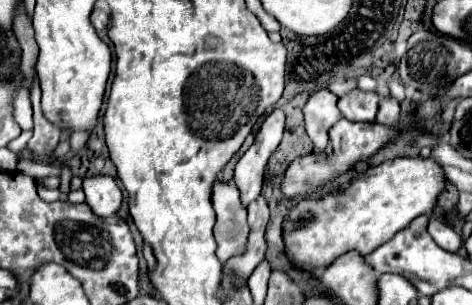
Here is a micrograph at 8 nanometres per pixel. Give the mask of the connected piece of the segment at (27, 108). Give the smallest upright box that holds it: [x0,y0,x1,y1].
[16,86,32,130]

